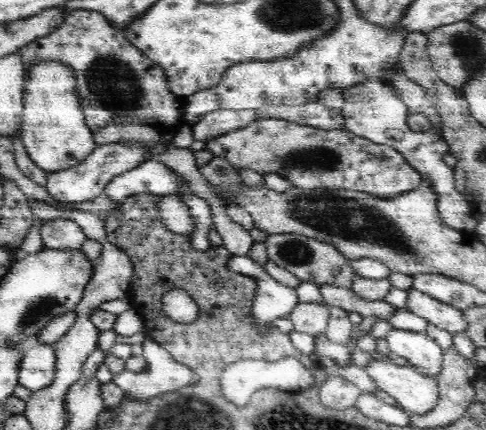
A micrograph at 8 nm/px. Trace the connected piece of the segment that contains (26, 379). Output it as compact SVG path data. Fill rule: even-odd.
M31 340L18 368L18 384L37 391L51 385L56 374L57 356L53 344Z

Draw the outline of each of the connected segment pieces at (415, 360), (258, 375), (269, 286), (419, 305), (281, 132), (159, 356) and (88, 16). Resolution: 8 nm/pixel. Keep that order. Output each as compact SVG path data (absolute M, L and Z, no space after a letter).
M393 328L385 340L394 354L408 360L408 365L428 377L437 378L443 365L443 349L428 333Z
M282 357L274 362L263 362L258 367L244 367L237 364L228 365L220 374L220 391L226 400L244 406L258 389L264 387L279 388L283 391L304 391L314 386L316 377L304 367L296 357Z
M248 255L232 256L228 260L227 270L245 277L252 277L258 284L252 305L252 316L259 330L273 324L280 317L288 317L291 310L299 303L295 292L265 272L265 266L258 265Z
M414 287L407 290L407 308L417 315L422 316L429 323L450 331L453 336L456 333L464 333L467 327L462 310L454 308L440 300L432 298L426 293L416 290Z
M260 117L244 128L206 141L205 148L212 153L212 156L224 157L236 170L250 169L262 176L268 173L278 173L290 181L290 186L294 185L302 190L332 187L362 191L379 197L393 197L418 188L422 182L422 175L411 167L404 159L404 155L396 149L356 136L346 128L326 130L290 122L286 119Z
M148 339L143 342L146 366L141 371L128 371L124 369L120 374L113 374L112 383L123 390L124 395L130 396L133 400L150 400L164 392L176 392L180 388L186 388L196 384L199 378L193 369L182 364L170 355L160 344Z
M70 11L54 32L25 44L19 53L24 63L24 74L35 64L52 59L72 67L84 119L92 136L107 124L119 125L125 121L148 123L158 131L176 134L185 122L182 109L186 100L170 90L164 70L132 45L120 28L101 12Z

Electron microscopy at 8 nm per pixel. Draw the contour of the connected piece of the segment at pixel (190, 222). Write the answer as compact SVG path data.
M163 194L158 201L158 213L166 228L178 235L191 235L196 222L190 209L178 195Z

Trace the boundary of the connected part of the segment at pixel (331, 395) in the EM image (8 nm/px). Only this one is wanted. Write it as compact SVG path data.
M327 376L319 388L321 404L336 410L354 407L362 393L358 386L341 376Z

